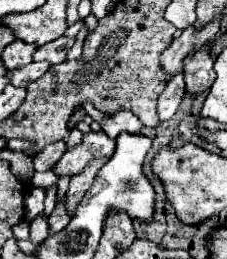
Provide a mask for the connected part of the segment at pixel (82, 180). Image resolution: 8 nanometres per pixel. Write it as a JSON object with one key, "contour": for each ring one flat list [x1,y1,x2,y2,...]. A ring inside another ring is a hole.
{"contour":[[92,160,92,164,86,166,86,170,78,176,74,176,70,180,70,188,68,188,68,194,66,194,66,208,68,208,68,214,76,214,76,208,84,196,84,192,90,188,96,172,100,170,100,166,104,164,106,160]]}

